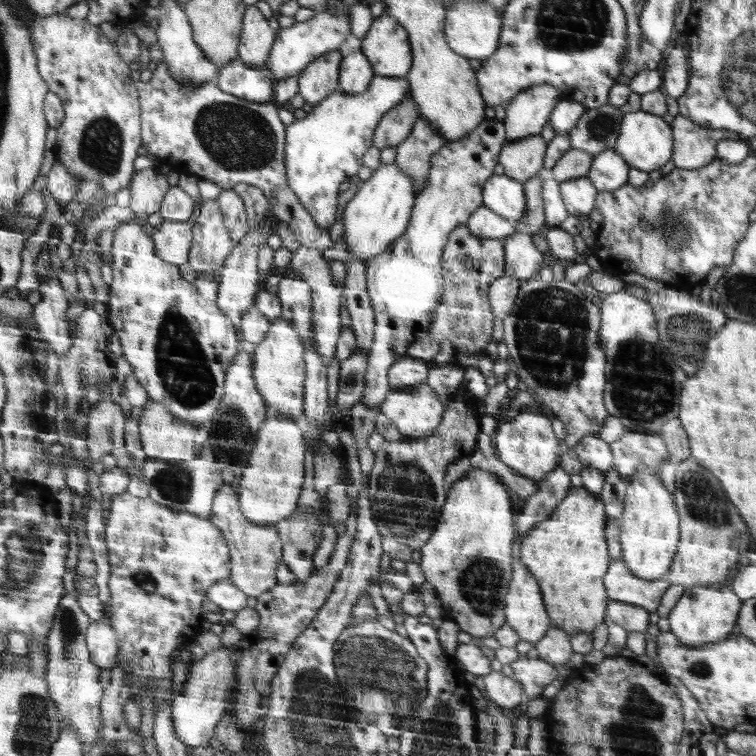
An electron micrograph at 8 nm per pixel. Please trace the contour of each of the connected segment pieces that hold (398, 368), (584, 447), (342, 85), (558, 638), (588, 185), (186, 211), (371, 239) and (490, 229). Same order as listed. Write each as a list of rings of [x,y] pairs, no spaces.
[[[410,356],[400,357],[387,373],[390,391],[416,388],[426,383],[430,373],[427,361]]]
[[[589,435],[579,441],[574,446],[573,452],[584,467],[600,470],[603,474],[613,469],[613,455],[610,446],[598,435]]]
[[[361,48],[345,56],[340,68],[339,91],[344,93],[366,92],[375,75]]]
[[[554,626],[547,630],[547,634],[544,634],[534,648],[538,652],[538,658],[553,665],[568,664],[574,653],[571,646],[571,635]]]
[[[587,177],[561,182],[559,188],[569,215],[589,215],[592,212],[596,204],[596,187]]]
[[[179,185],[171,187],[164,199],[159,218],[173,221],[193,221],[198,213],[199,198],[192,198]]]
[[[396,162],[391,164],[381,163],[376,171],[372,172],[369,179],[364,181],[354,197],[344,205],[341,211],[342,222],[344,222],[343,244],[348,248],[350,256],[362,264],[370,264],[372,258],[377,258],[390,248],[390,246],[405,233],[411,222],[412,209],[415,208],[416,188],[412,186],[412,178],[408,178]]]
[[[480,206],[468,217],[465,224],[472,235],[481,238],[506,240],[515,234],[515,223],[502,218],[487,206]]]

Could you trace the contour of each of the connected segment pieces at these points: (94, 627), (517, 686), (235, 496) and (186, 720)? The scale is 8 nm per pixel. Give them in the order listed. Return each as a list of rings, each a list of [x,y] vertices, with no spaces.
[[[110,620],[94,621],[90,625],[89,646],[92,660],[103,668],[114,668],[118,665],[120,640]]]
[[[493,670],[485,674],[483,678],[486,694],[497,706],[507,710],[523,705],[525,695],[523,686],[518,680]]]
[[[222,483],[214,496],[212,515],[209,518],[214,526],[219,527],[221,534],[231,548],[231,577],[230,580],[251,602],[262,594],[267,593],[272,587],[278,585],[278,564],[282,558],[282,538],[276,525],[260,525],[252,523],[241,511],[239,488],[232,483]]]
[[[221,646],[212,654],[206,654],[204,658],[191,664],[191,674],[184,692],[175,697],[174,707],[172,707],[176,732],[178,732],[180,740],[186,742],[189,747],[209,746],[211,744],[214,728],[224,714],[226,700],[230,696],[230,688],[232,688],[232,692],[236,688],[234,665],[238,665],[239,657],[238,647]]]

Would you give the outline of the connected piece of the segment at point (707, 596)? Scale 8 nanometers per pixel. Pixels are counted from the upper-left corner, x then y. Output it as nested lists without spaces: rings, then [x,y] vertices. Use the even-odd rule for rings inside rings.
[[[730,584],[696,586],[684,589],[684,593],[674,605],[672,612],[663,623],[669,632],[676,635],[684,646],[711,645],[728,638],[734,628],[736,616],[740,610],[740,597],[732,590]]]

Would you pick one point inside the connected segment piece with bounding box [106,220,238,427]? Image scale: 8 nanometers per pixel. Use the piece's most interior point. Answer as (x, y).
(180, 345)

